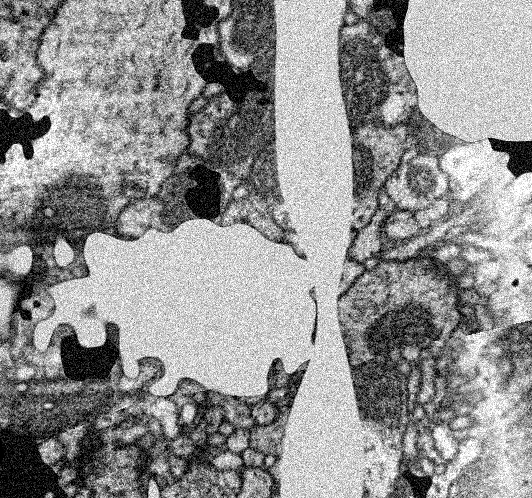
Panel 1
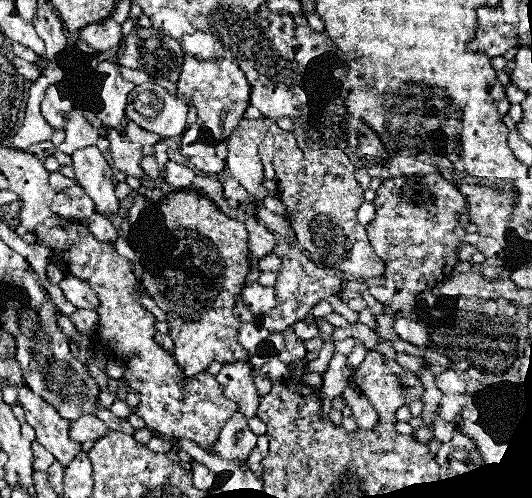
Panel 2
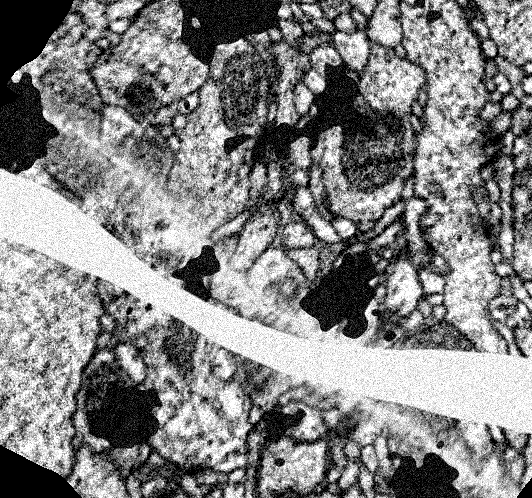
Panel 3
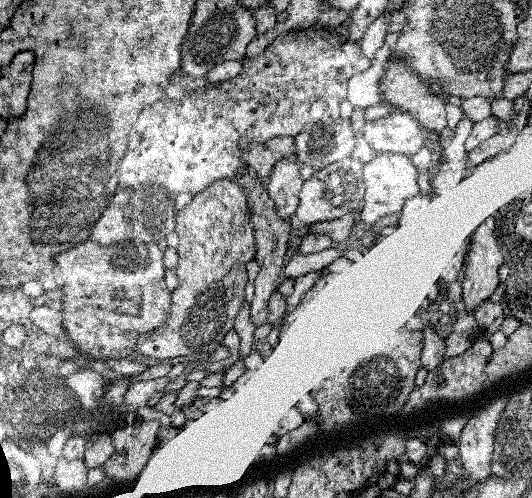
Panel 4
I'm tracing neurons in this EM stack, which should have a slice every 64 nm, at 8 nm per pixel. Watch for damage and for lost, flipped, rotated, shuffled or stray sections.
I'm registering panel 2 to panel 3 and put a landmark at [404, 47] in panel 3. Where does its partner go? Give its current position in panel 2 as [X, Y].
[214, 371]

